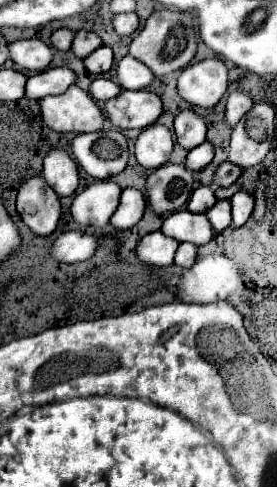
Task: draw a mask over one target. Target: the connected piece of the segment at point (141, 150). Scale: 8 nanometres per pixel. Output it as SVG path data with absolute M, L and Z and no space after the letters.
M164 125L146 127L136 141L136 159L144 169L158 169L162 163L168 163L174 141L172 133Z

